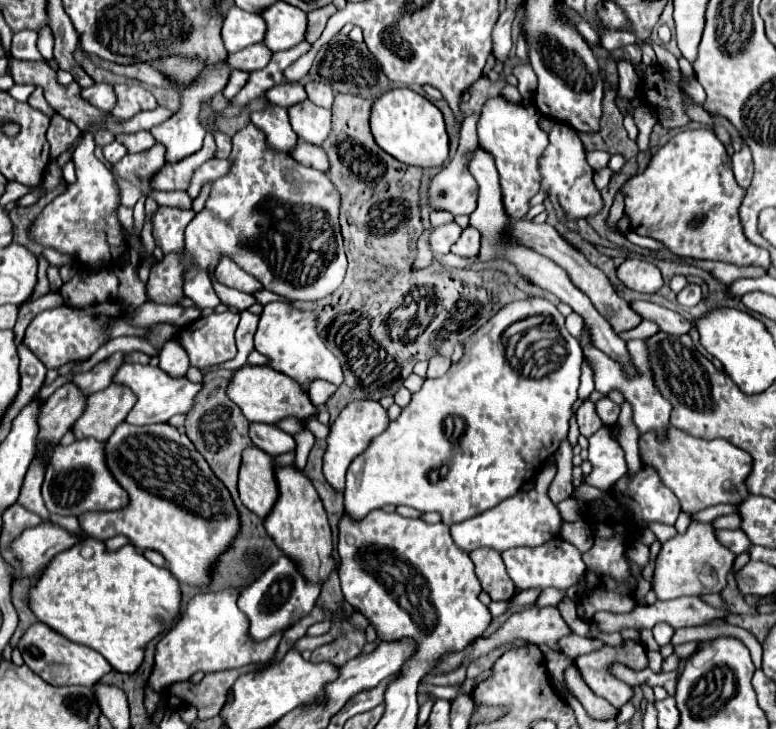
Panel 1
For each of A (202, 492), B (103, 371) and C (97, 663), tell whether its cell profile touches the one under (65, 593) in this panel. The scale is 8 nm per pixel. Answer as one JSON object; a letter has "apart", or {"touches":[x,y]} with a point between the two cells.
{"A":{"touches":[172,574]},"B":"apart","C":{"touches":[76,642]}}

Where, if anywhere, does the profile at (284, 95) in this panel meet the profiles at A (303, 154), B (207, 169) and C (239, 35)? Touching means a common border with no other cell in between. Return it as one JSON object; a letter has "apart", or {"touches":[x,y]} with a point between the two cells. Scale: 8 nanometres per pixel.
{"A":"apart","B":"apart","C":"apart"}

